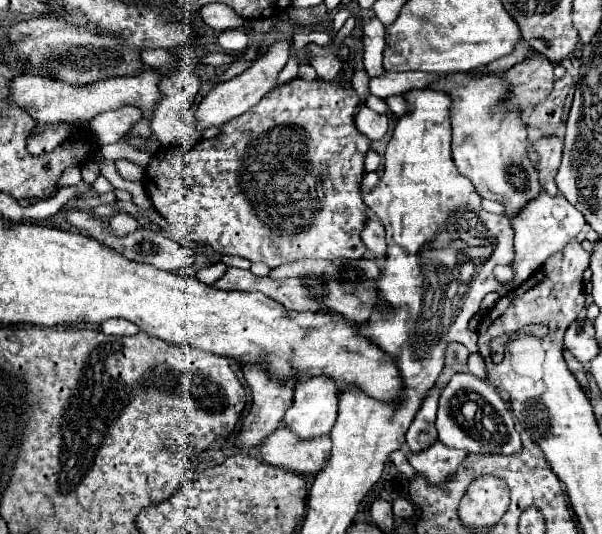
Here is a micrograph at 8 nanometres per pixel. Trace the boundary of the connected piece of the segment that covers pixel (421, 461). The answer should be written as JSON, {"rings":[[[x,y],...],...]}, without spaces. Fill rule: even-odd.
{"rings":[[[441,441],[433,443],[429,449],[417,453],[407,453],[407,461],[413,465],[415,471],[423,473],[429,483],[443,485],[449,477],[449,473],[455,473],[459,463],[465,459],[465,451],[453,449],[443,445]]]}

